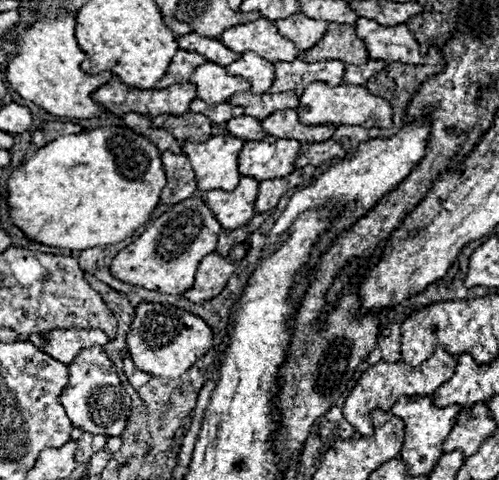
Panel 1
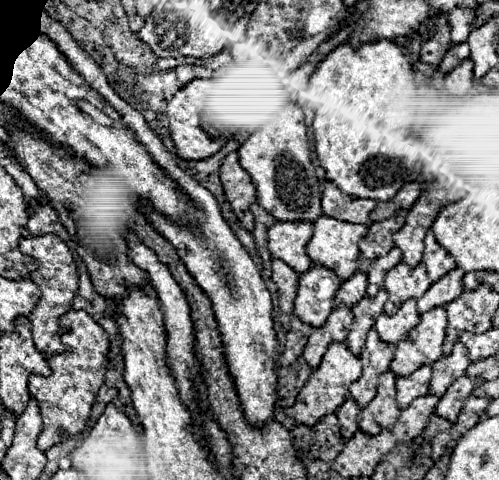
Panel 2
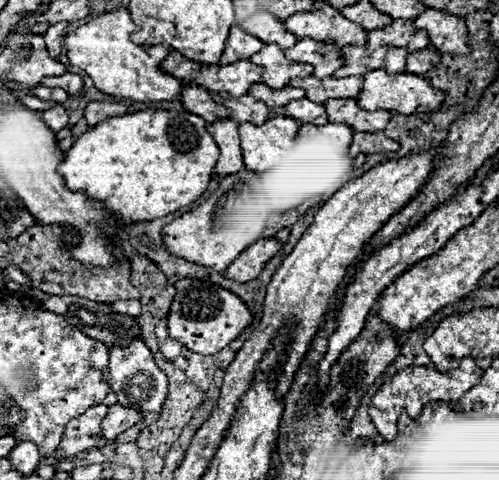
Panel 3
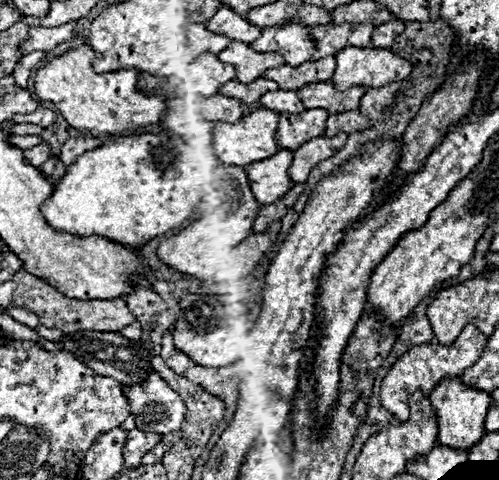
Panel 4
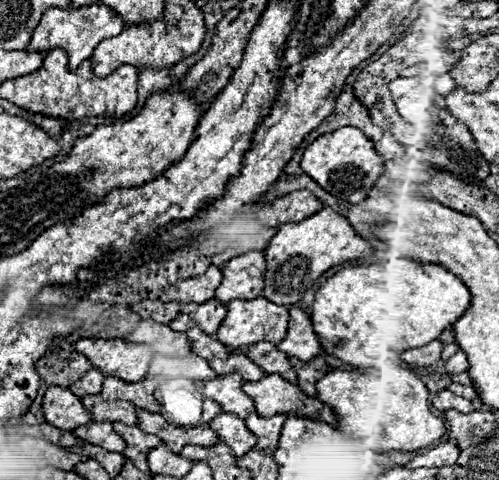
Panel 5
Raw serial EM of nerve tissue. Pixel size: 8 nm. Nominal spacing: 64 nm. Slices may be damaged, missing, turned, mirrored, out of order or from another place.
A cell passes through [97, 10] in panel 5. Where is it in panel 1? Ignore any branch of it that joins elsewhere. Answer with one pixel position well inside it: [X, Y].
[473, 383]

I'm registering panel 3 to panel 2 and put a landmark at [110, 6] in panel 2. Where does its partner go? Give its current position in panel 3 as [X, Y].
[138, 450]

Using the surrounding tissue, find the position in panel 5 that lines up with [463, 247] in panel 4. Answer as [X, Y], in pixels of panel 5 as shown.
[82, 154]

